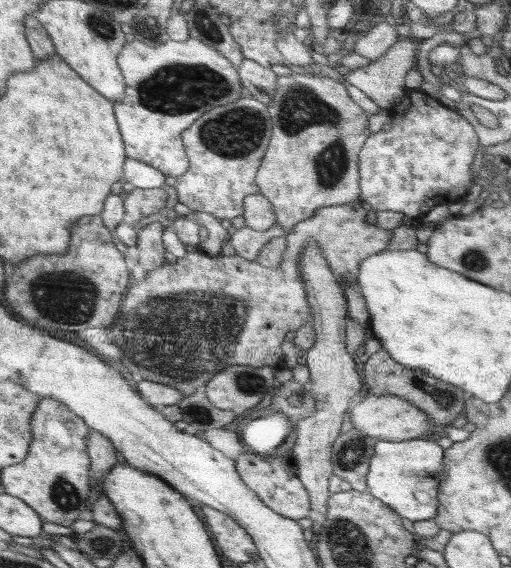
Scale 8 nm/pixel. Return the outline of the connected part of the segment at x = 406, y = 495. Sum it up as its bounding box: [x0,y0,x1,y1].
[366,439,444,522]

